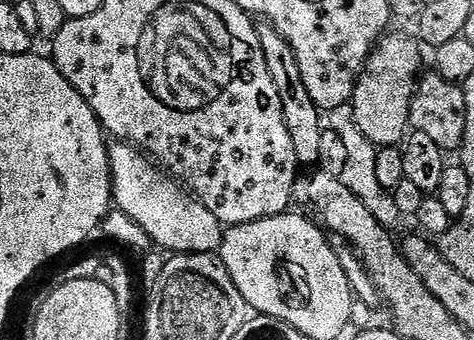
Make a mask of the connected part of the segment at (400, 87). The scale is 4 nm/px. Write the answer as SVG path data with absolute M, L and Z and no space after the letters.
M391 34L385 35L372 51L356 82L352 101L353 118L363 134L380 148L399 145L406 128L409 129L412 101L424 70L421 41L406 34Z

